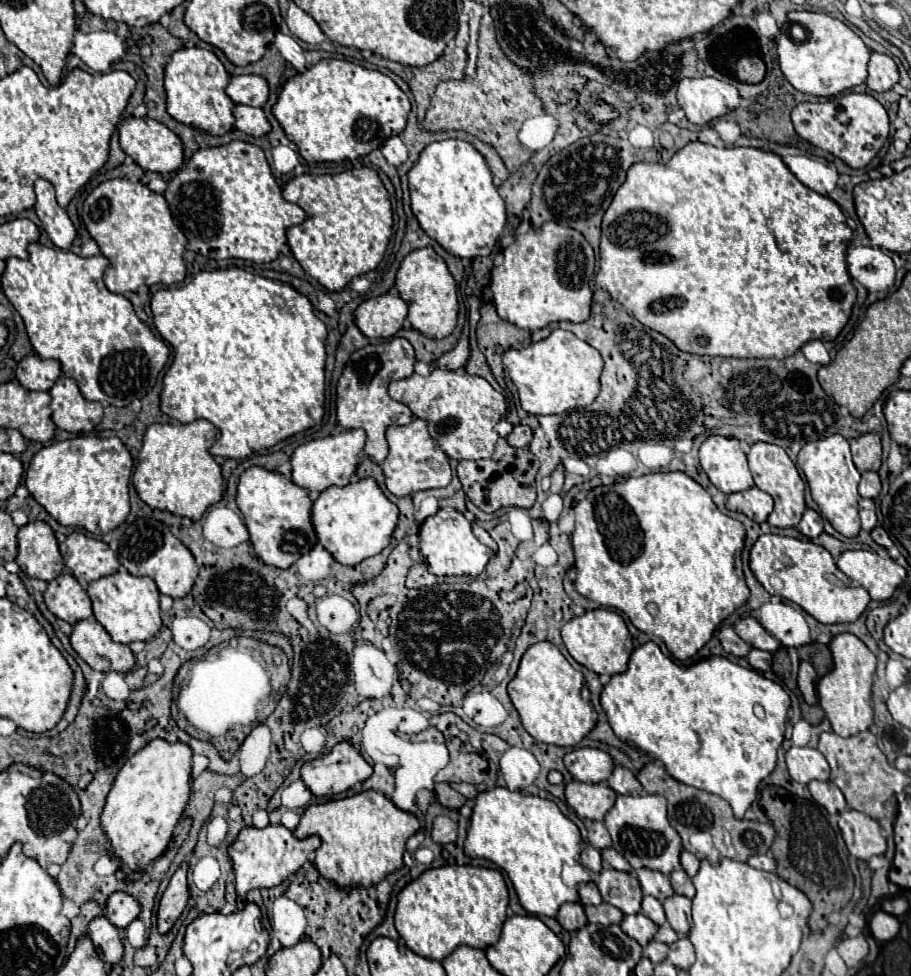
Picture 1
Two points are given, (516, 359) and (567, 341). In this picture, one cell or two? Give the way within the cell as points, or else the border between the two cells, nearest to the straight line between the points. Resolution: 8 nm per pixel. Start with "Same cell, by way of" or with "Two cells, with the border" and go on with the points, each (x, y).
Same cell, by way of (536, 366), (551, 357), (568, 344)

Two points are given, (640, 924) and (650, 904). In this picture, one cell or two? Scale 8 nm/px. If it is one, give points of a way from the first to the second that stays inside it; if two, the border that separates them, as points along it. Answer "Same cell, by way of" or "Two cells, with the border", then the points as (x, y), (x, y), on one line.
Two cells, with the border (643, 914), (645, 914), (647, 918), (653, 920), (653, 922), (655, 922), (655, 924), (657, 924), (658, 927)

